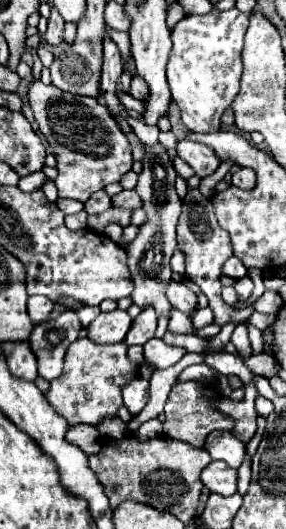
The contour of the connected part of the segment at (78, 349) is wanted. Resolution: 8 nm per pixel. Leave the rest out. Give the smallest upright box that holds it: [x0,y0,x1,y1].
[46,336,138,424]

